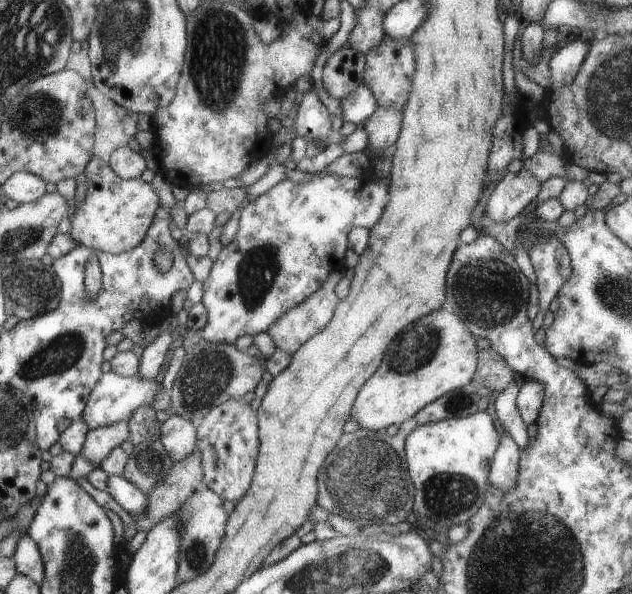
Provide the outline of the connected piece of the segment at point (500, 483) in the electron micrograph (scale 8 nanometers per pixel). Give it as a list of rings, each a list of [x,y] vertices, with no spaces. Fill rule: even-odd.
[[[508,435],[500,437],[500,443],[490,461],[487,482],[500,491],[512,491],[518,475],[519,447]]]

